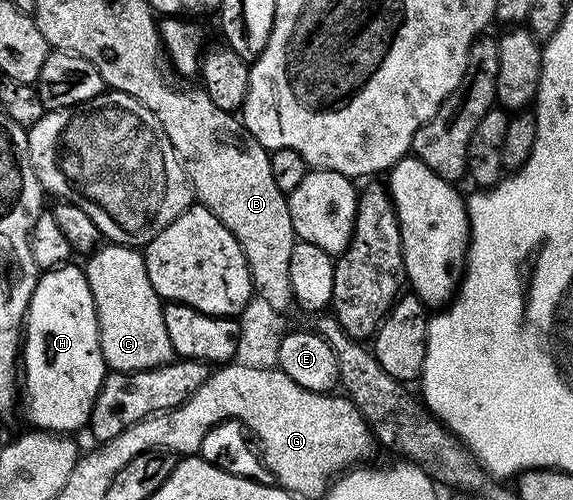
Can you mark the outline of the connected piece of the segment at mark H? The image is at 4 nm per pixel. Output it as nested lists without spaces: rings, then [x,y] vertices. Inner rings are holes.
[[[67,263],[57,269],[45,270],[39,276],[28,303],[20,350],[20,385],[24,390],[26,417],[34,424],[31,426],[38,431],[63,435],[77,434],[77,429],[85,430],[90,424],[92,407],[107,372],[98,338],[98,316],[85,268],[78,266],[77,269],[74,263]]]

